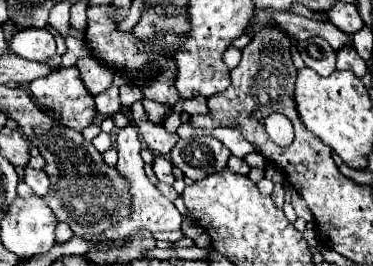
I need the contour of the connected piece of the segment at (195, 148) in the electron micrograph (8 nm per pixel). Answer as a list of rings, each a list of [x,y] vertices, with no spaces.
[[[214,136],[180,138],[170,152],[172,164],[178,166],[190,180],[206,178],[208,174],[226,168],[230,150]]]

